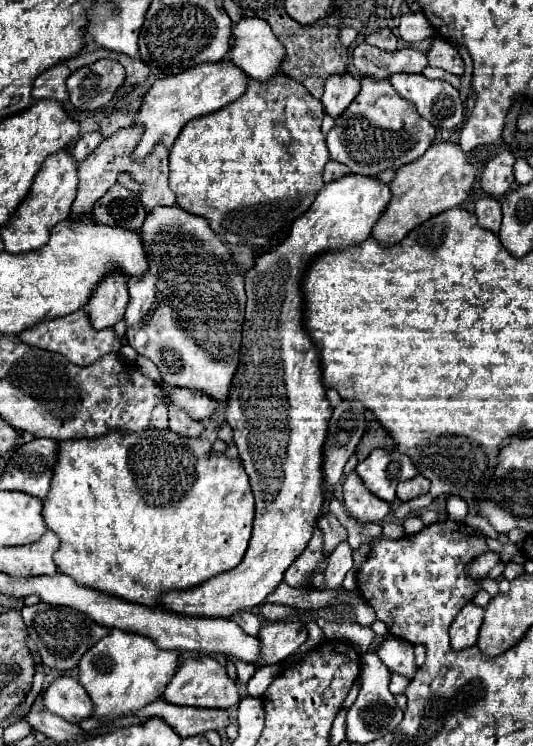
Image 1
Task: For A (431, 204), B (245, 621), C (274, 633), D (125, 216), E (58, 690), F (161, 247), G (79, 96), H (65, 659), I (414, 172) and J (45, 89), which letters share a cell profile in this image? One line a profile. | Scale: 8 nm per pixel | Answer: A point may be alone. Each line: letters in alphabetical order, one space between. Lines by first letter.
A I
B
C
D
E
F
G
H
J

